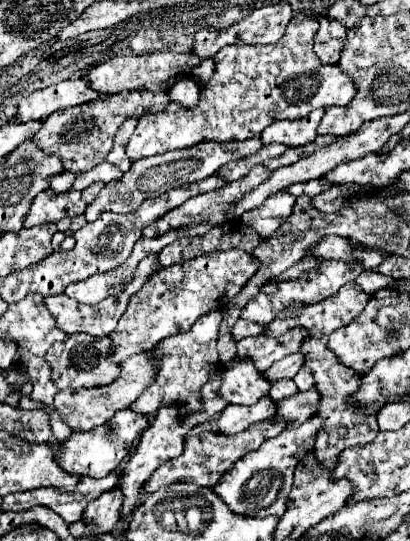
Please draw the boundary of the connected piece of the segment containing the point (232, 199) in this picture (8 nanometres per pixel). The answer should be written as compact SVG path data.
M256 165L254 169L250 169L250 173L246 173L246 177L234 181L234 183L226 183L224 187L220 187L218 191L208 191L204 195L198 195L198 197L192 197L190 201L186 201L184 205L172 209L170 213L166 213L164 217L160 217L158 221L154 221L150 227L144 229L144 235L146 237L154 237L154 235L162 235L170 229L176 229L176 227L188 227L188 225L198 225L198 223L212 223L212 225L222 225L226 221L226 213L230 209L232 203L236 203L242 195L246 195L248 191L252 191L252 187L258 187L266 177L270 175L270 171L262 165Z

